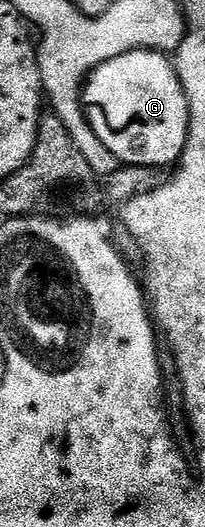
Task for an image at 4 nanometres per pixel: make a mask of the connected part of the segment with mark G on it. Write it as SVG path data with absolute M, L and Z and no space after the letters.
M132 51L99 64L85 80L81 102L91 129L122 164L172 168L185 151L189 99L166 52Z

